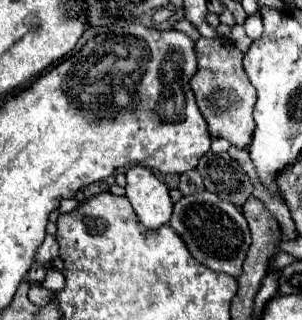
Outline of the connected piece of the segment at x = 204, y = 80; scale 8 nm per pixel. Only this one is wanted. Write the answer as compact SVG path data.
M200 37L194 43L194 51L198 59L198 71L190 79L190 87L196 95L198 109L208 123L210 135L224 137L234 147L246 149L252 141L252 131L254 131L252 107L256 103L256 89L252 87L252 83L244 73L242 51L236 49L234 43L222 37L214 37L214 39Z

